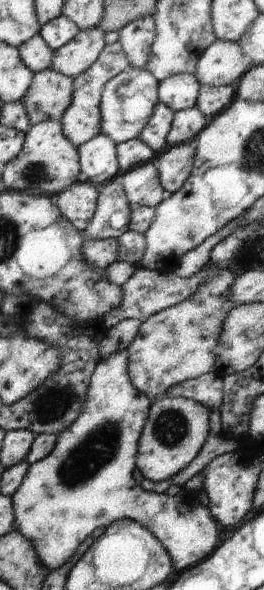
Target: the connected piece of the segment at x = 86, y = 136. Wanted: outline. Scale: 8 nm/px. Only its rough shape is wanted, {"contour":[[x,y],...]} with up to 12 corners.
{"contour":[[106,44],[74,79],[59,122],[75,147],[101,133],[99,106],[109,80],[130,69],[121,46]]}

